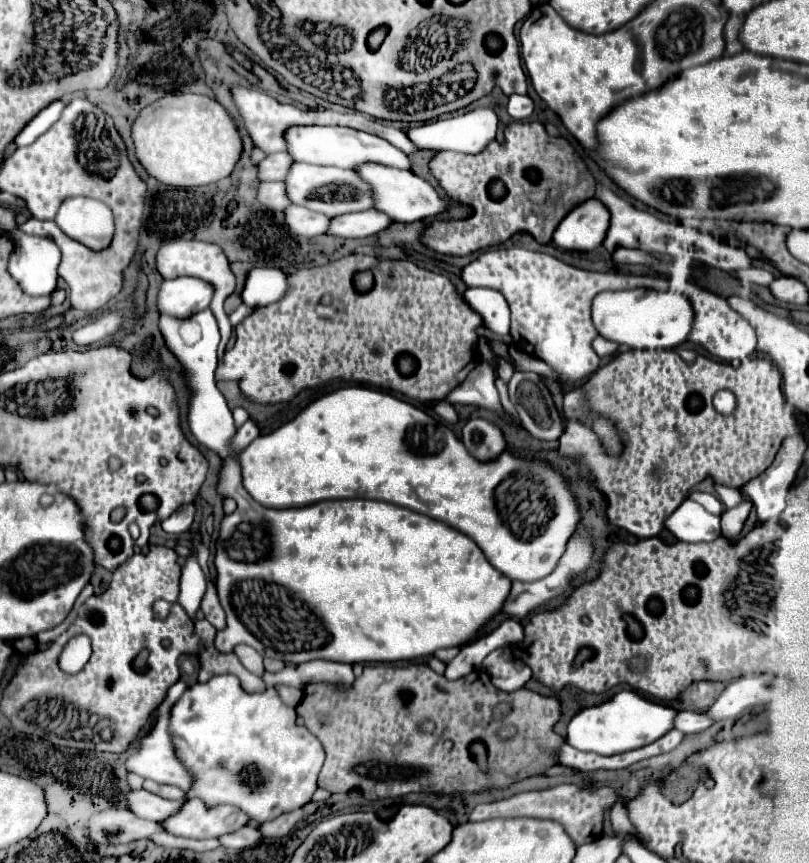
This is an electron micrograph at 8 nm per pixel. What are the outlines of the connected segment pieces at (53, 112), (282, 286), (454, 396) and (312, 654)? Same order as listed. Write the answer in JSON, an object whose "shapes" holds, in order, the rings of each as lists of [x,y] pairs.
{"shapes":[[[[57,100],[47,108],[43,108],[43,112],[39,112],[39,116],[35,116],[35,120],[31,120],[31,124],[27,124],[27,128],[23,128],[23,132],[15,138],[15,144],[17,146],[33,144],[41,134],[45,134],[61,118],[61,112],[65,106],[67,104],[63,100]]],[[[253,268],[247,274],[243,296],[247,296],[247,302],[251,308],[259,308],[259,306],[279,302],[287,290],[289,290],[289,282],[283,270]]],[[[481,362],[475,366],[463,384],[459,384],[449,396],[447,402],[451,404],[473,404],[491,408],[499,414],[503,414],[503,408],[499,404],[499,394],[495,388],[495,368],[487,362]]],[[[225,460],[223,470],[221,470],[221,482],[219,482],[219,492],[223,496],[229,496],[237,502],[237,510],[229,516],[223,518],[221,522],[221,534],[217,540],[217,556],[215,556],[215,566],[219,572],[219,582],[217,582],[217,596],[219,602],[227,614],[227,628],[217,632],[215,636],[215,648],[223,654],[233,652],[237,644],[247,644],[253,646],[263,658],[277,658],[283,662],[293,662],[301,664],[307,660],[335,660],[335,662],[397,662],[397,660],[415,660],[415,658],[425,658],[431,656],[439,648],[451,648],[451,646],[461,646],[469,642],[471,638],[477,636],[477,632],[497,614],[501,612],[509,590],[511,590],[511,580],[501,574],[497,568],[493,568],[483,550],[463,532],[457,532],[455,528],[433,520],[429,516],[417,514],[413,510],[387,504],[387,502],[377,500],[325,500],[317,502],[311,506],[303,508],[289,508],[289,510],[271,510],[261,504],[257,504],[241,486],[241,470],[235,460]]]]}

